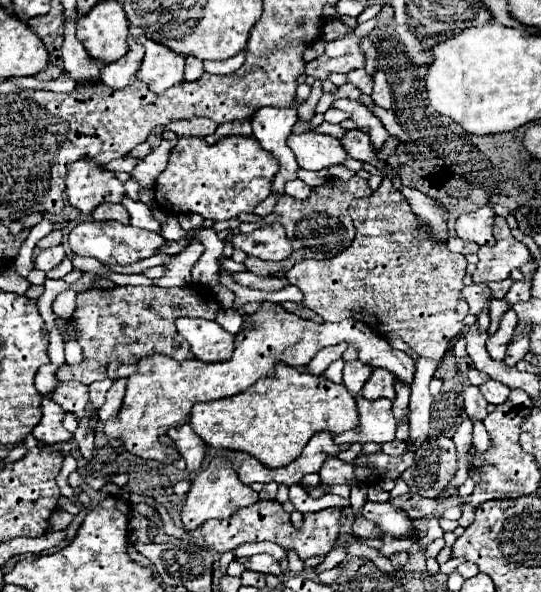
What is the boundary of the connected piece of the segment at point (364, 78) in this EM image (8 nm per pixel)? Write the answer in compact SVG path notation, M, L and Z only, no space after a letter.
M359 68L359 70L351 70L351 72L347 72L345 76L347 76L347 78L349 78L349 82L351 82L351 84L355 84L361 92L371 94L373 80L371 80L371 76L367 76L367 74L363 72L363 68Z

